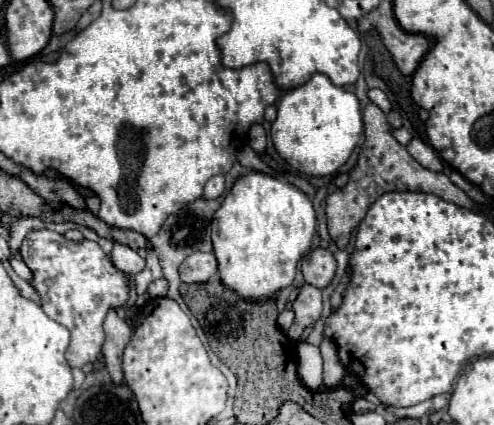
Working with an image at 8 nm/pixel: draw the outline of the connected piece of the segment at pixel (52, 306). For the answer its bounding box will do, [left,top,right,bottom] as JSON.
[20,230,128,368]

